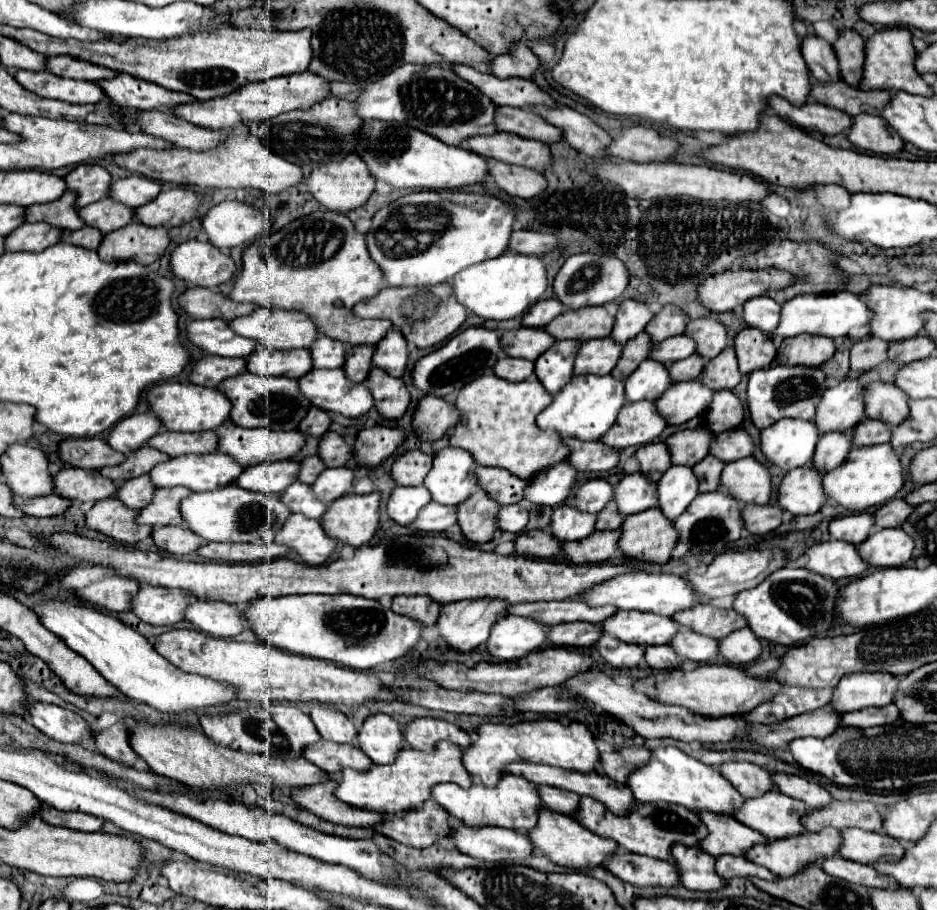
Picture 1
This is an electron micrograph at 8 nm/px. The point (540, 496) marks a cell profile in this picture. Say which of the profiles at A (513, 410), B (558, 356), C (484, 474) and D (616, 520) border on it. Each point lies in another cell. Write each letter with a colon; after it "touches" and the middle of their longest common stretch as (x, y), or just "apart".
A: touches (547, 467)
B: apart
C: touches (524, 489)
D: apart

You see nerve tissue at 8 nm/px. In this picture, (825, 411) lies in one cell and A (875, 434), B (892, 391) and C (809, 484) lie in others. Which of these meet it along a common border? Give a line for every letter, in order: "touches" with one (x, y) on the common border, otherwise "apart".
A: touches (860, 422)
B: touches (864, 398)
C: apart

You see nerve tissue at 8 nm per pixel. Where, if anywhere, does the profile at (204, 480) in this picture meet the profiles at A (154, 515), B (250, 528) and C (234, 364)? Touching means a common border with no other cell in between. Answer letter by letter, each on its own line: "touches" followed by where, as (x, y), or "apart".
A: touches (175, 486)
B: touches (213, 489)
C: apart

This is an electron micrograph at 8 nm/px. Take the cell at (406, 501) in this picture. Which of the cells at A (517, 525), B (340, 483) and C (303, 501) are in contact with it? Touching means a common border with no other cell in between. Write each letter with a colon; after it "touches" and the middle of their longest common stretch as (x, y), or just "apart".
A: apart
B: apart
C: apart

